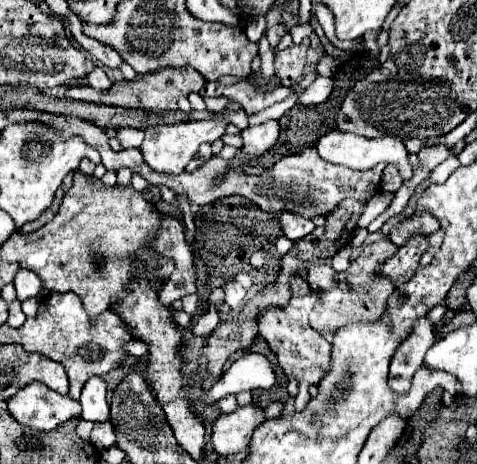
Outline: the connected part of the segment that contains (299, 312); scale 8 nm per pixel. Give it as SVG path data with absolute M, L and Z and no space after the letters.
M301 296L301 298L291 298L287 306L269 306L265 308L258 317L259 335L271 346L271 350L277 354L279 364L285 372L285 376L297 378L301 388L309 388L309 384L317 384L319 378L323 376L323 370L329 366L329 356L331 356L331 344L311 328L309 324L309 312L313 310L315 296Z

